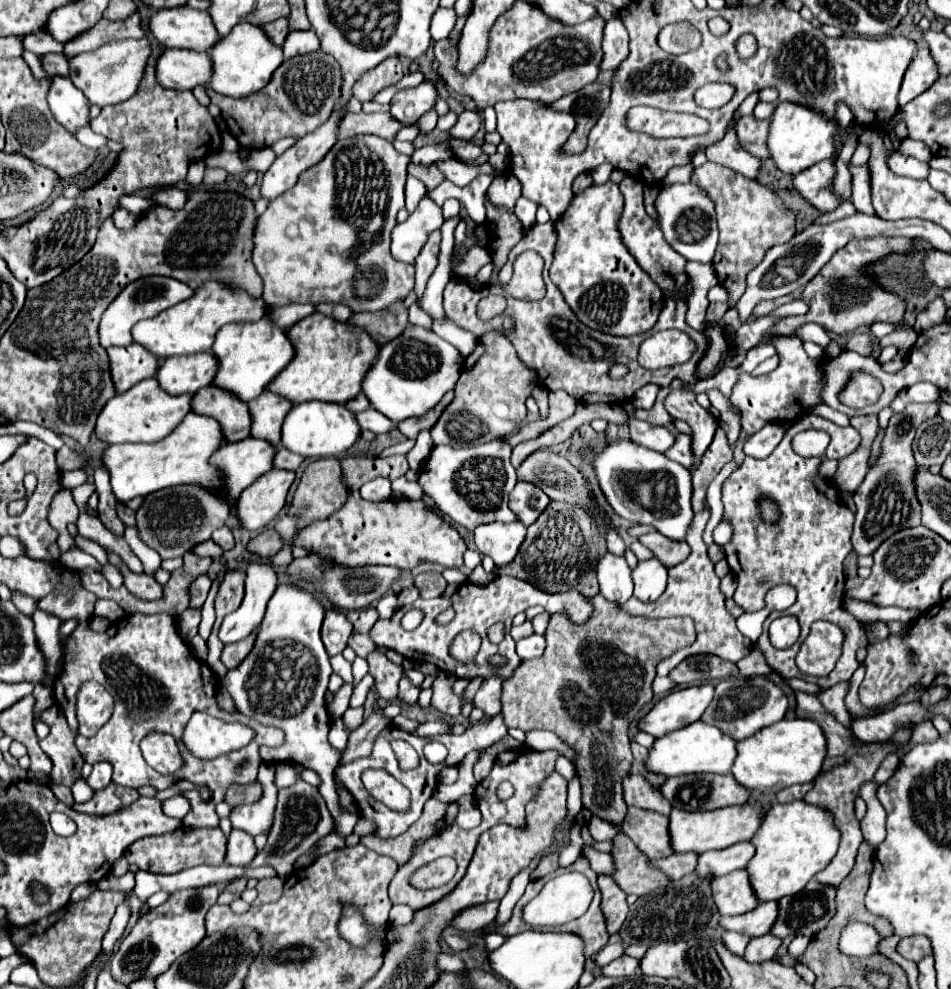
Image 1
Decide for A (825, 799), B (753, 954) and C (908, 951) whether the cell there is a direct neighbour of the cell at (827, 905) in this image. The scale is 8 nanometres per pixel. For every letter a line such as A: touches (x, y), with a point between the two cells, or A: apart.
A: touches (824, 884)
B: touches (775, 936)
C: apart

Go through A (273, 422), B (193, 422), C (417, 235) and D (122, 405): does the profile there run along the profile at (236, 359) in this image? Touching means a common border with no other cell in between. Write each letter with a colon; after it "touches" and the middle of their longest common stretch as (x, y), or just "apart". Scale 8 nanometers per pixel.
A: touches (255, 398)
B: apart
C: apart
D: apart

